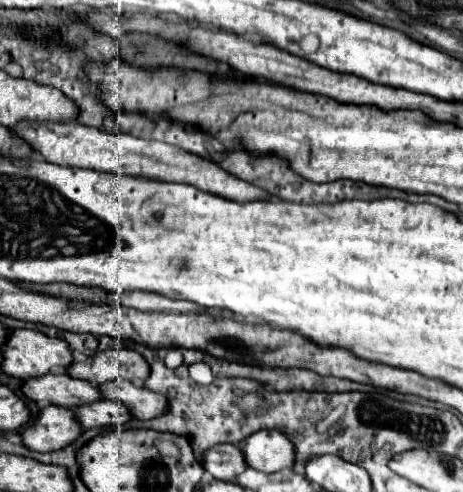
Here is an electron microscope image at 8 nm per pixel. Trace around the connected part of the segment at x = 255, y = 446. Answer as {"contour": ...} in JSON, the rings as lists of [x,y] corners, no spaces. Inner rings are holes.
{"contour":[[[261,430],[245,440],[245,460],[251,468],[273,474],[295,464],[295,446],[277,430]]]}

